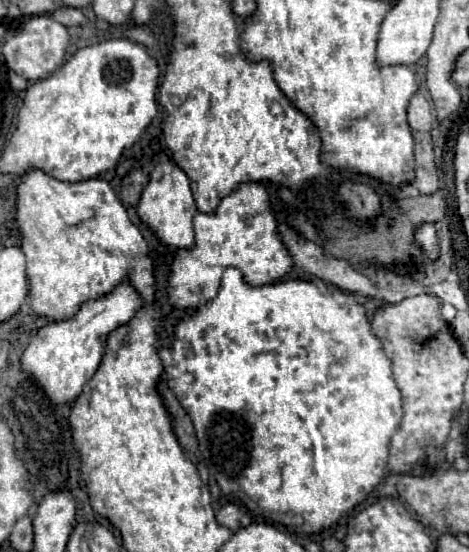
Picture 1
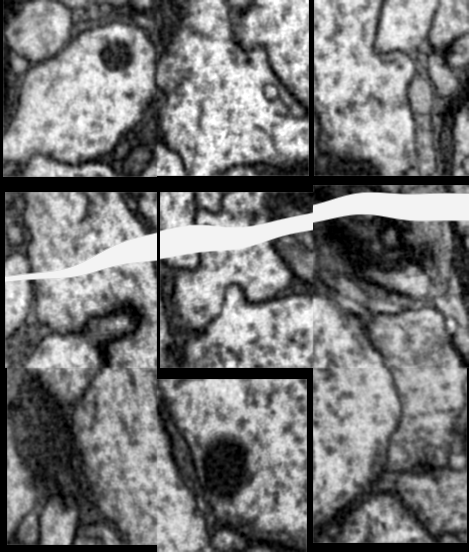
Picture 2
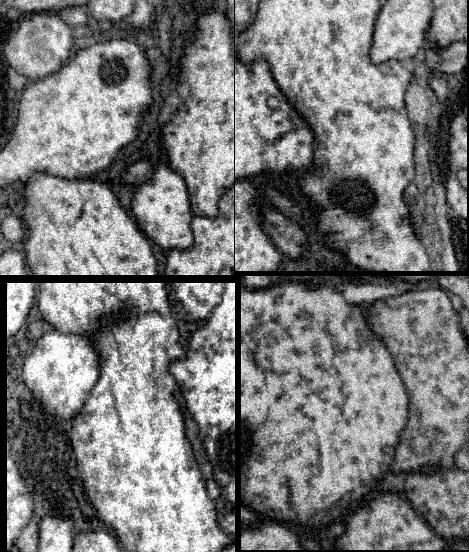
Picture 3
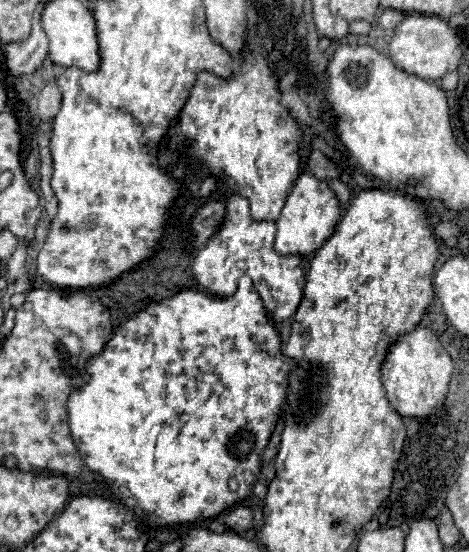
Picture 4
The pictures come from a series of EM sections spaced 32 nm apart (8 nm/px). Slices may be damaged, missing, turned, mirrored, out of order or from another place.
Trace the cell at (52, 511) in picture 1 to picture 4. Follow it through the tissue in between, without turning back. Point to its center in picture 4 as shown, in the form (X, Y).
(424, 550)

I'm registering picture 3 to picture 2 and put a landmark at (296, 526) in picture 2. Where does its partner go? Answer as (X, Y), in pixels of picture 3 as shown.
(307, 504)

